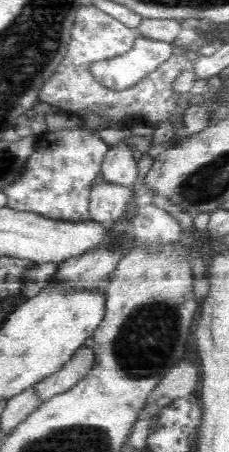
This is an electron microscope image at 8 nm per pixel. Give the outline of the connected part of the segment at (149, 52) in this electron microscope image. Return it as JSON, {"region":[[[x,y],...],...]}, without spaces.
{"region":[[[140,35],[125,54],[92,65],[91,74],[106,89],[122,92],[136,88],[172,56],[171,43]]]}

